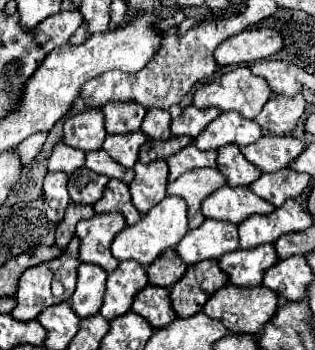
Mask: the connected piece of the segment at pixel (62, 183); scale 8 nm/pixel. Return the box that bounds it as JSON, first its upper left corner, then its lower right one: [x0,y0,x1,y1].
[43,172,69,222]

